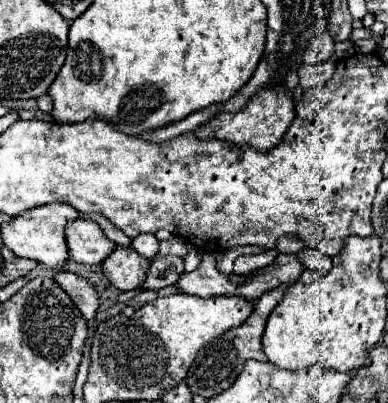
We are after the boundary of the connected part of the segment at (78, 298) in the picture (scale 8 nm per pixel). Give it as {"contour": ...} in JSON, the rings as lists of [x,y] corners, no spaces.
{"contour":[[[64,270],[54,272],[54,280],[58,282],[58,286],[62,286],[62,290],[66,290],[66,294],[78,306],[82,316],[86,320],[92,320],[96,314],[96,308],[100,306],[98,292],[94,290],[94,286],[86,278],[76,276],[72,272],[64,272]]]}

